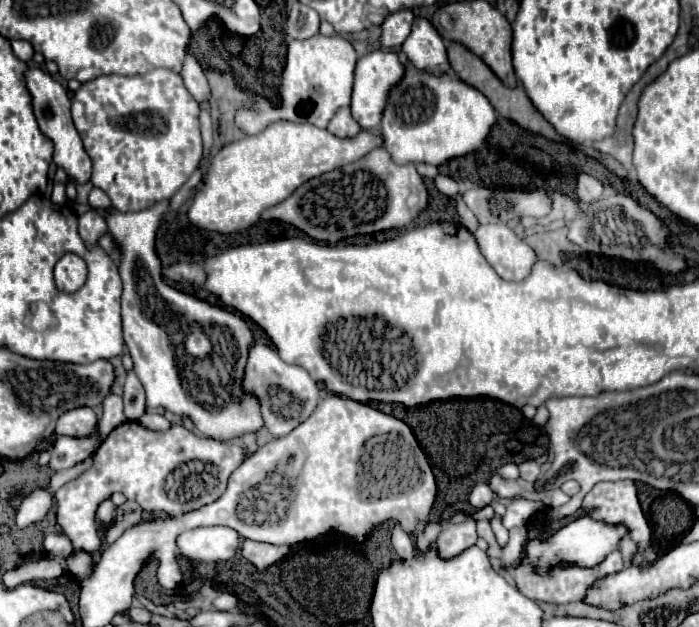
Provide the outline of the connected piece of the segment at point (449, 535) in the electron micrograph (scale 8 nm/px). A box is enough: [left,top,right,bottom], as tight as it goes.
[436,520,478,558]

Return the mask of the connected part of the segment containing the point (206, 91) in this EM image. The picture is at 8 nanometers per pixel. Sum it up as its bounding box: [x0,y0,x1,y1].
[182,54,210,104]

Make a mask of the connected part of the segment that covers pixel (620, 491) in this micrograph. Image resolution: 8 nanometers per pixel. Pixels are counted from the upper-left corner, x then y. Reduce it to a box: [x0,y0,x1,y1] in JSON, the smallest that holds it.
[582,480,656,566]

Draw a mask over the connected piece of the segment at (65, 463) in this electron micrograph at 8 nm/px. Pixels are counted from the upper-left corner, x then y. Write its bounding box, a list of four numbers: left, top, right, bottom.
[50,436,98,470]

